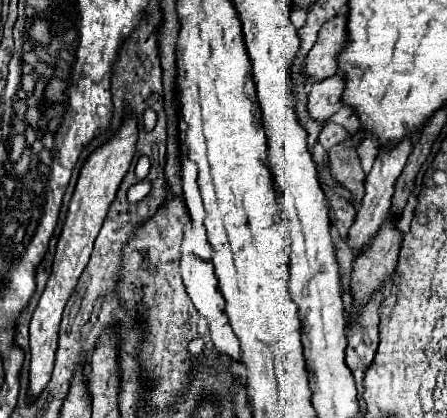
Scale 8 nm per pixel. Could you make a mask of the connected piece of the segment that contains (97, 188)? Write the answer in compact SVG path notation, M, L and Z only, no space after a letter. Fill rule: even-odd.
M127 117L123 127L119 129L119 133L111 141L107 141L103 147L93 151L81 169L75 193L73 193L71 203L69 203L69 213L67 213L67 219L65 219L65 225L63 225L63 231L61 231L59 243L57 243L53 271L51 271L47 287L39 299L39 305L37 305L33 319L31 319L31 325L29 325L29 341L31 341L29 399L35 399L51 379L63 309L65 309L85 265L89 263L89 257L93 251L93 241L99 235L101 225L105 221L105 215L109 211L109 205L115 199L115 193L119 189L119 183L131 165L131 159L135 153L135 141L137 141L137 121L133 117Z

